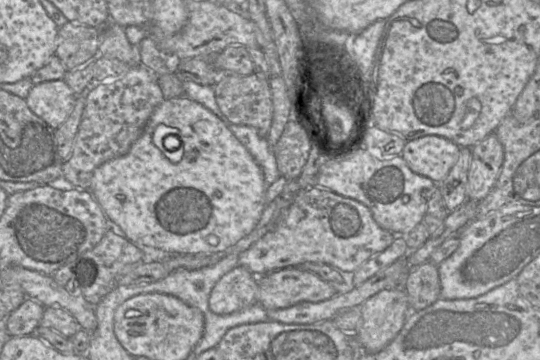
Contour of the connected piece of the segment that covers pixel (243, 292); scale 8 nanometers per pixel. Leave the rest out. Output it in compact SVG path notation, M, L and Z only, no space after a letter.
M243 266L233 268L211 290L210 310L217 315L228 315L257 303L257 277Z

